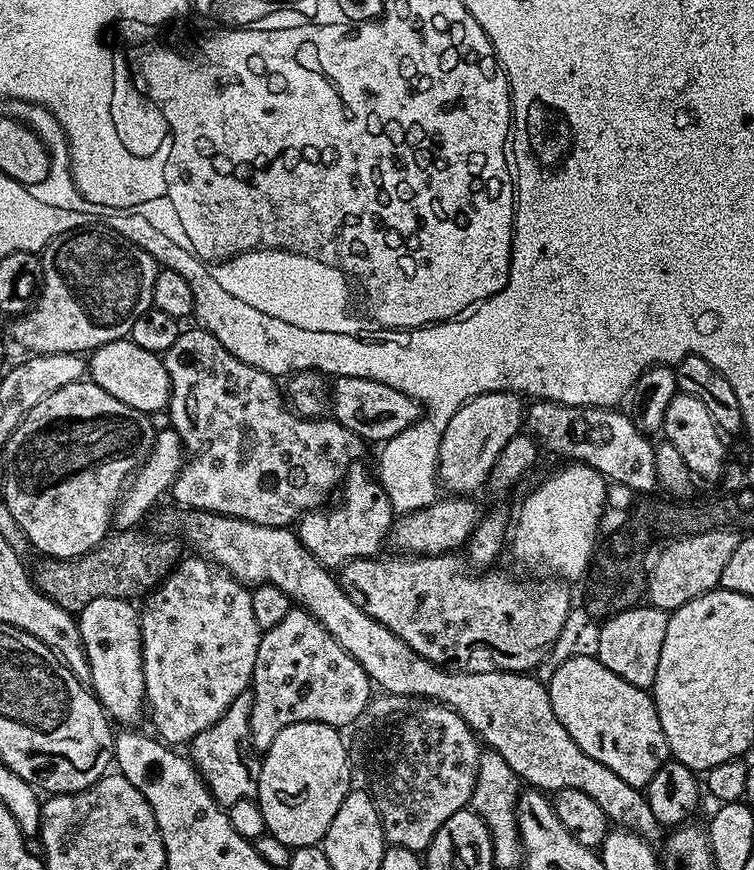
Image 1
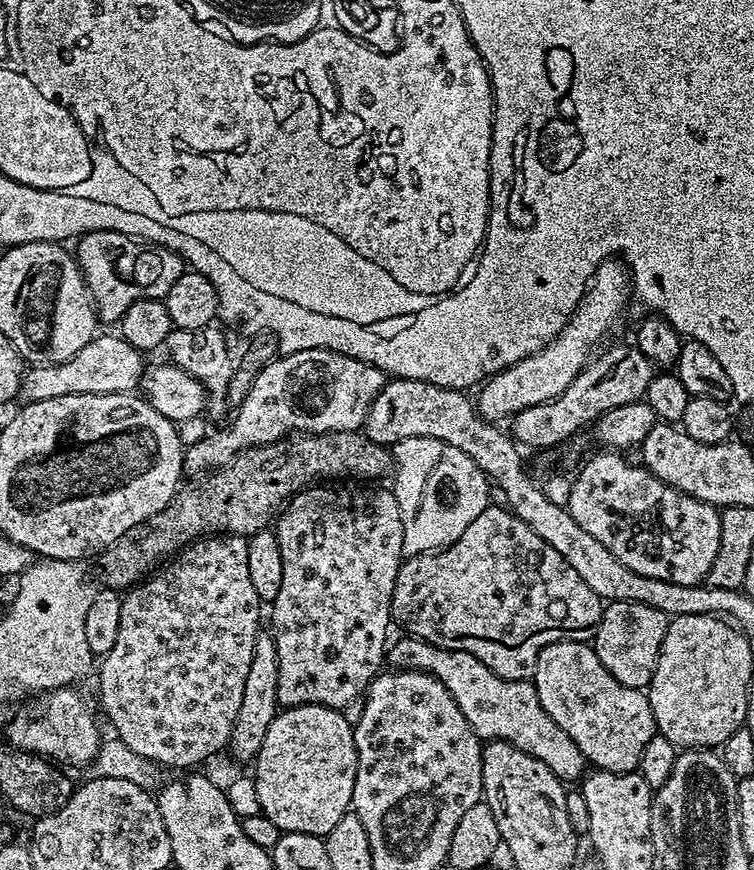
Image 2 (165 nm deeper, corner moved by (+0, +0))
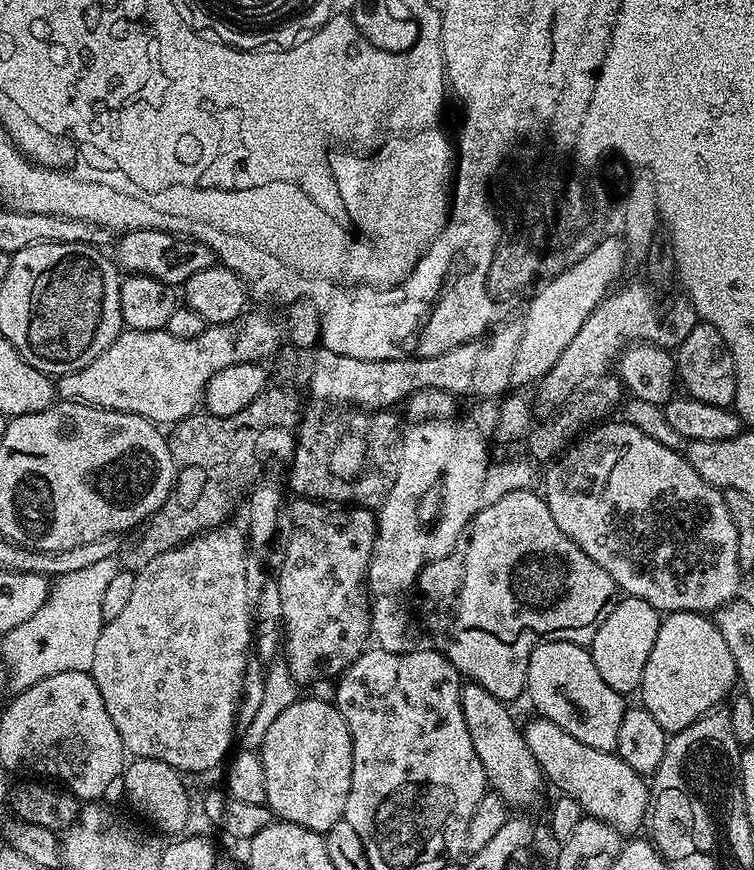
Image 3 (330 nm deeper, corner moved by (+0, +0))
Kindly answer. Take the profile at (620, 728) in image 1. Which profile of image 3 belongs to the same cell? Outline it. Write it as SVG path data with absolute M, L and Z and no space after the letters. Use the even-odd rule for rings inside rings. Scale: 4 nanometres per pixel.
M545 640L530 654L528 663L527 699L532 699L532 704L539 715L546 717L554 726L566 730L570 738L578 742L586 742L586 746L594 746L594 750L611 752L618 742L618 726L622 726L622 718L626 707L625 697L606 686L602 674L598 674L598 666L594 666L591 651L583 644L571 644L565 640Z

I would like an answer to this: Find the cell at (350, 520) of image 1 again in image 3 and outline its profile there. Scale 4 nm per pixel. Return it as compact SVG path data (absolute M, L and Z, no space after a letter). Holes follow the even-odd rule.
M296 498L293 501L290 504L290 546L278 569L282 594L282 632L286 637L282 648L285 653L288 651L286 663L292 679L297 685L304 686L323 676L339 677L369 647L372 628L370 593L366 581L372 547L376 545L378 516L371 508L337 506L332 502L307 498Z

